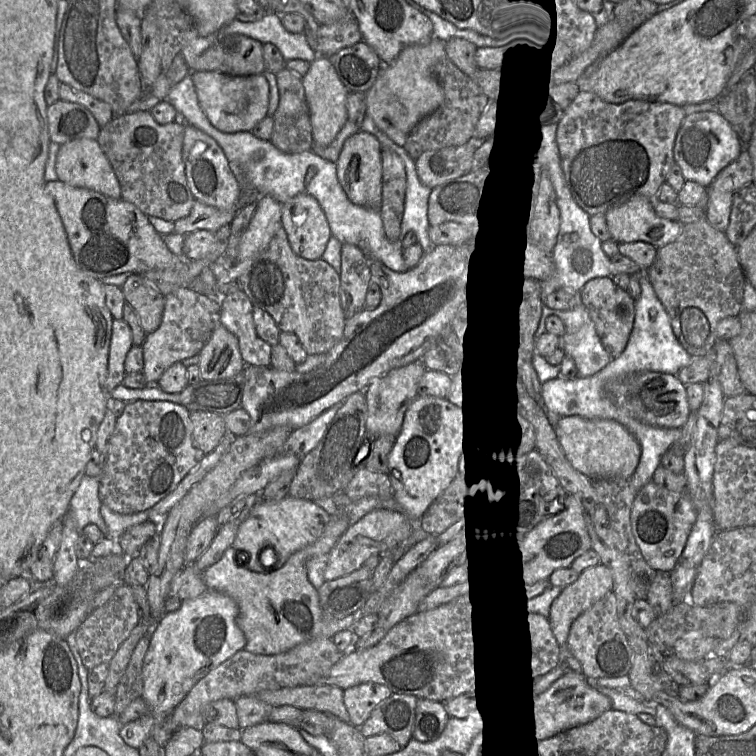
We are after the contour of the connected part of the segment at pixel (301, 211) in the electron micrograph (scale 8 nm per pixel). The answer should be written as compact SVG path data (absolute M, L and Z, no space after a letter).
M301 193L282 204L281 225L296 255L311 261L322 258L332 234L315 197Z

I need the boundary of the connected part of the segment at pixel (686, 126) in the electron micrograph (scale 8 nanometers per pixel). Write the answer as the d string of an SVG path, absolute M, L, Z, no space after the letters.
M704 111L685 116L676 135L673 153L684 179L707 188L727 165L739 157L743 149L744 145L722 115L716 111Z

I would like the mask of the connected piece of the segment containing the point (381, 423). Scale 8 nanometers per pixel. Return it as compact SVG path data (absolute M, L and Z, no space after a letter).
M418 360L386 373L364 389L368 409L367 432L375 436L398 435L406 410L418 396L419 382L426 369L423 361Z

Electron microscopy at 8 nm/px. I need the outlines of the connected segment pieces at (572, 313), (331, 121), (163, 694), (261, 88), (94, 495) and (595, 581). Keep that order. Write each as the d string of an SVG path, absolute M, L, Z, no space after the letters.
M576 294L575 305L568 310L555 310L542 305L536 318L537 333L545 331L544 319L552 315L558 316L565 325L566 332L563 336L559 337L559 346L564 350L566 355L574 360L578 376L592 376L610 362L612 357L604 348L586 307Z
M319 56L310 64L308 72L302 77L302 82L310 109L314 144L328 147L348 121L346 99L350 91L339 79L331 59L326 56Z
M206 591L194 599L184 600L176 611L165 613L156 623L151 631L150 645L142 666L141 698L147 704L148 713L121 726L119 734L127 745L139 749L150 737L153 725L171 715L198 681L245 648L245 635L236 623L238 612L236 602L229 596L219 592Z
M191 71L199 104L211 124L223 133L251 132L267 117L270 85L263 74L230 76L220 72Z
M84 475L70 500L69 517L79 535L89 524L95 524L103 536L108 535L107 526L100 513L99 478Z
M603 564L586 569L575 582L561 590L547 615L559 648L567 644L568 633L574 620L612 590L612 572Z

